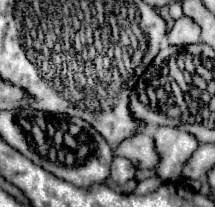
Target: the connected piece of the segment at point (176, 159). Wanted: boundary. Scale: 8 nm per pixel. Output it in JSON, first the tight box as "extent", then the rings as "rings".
{"extent":[154,126,198,182],"rings":[[[160,126],[154,142],[156,150],[160,152],[160,164],[156,168],[158,176],[164,182],[176,182],[182,174],[182,166],[198,148],[198,140],[190,132],[172,126]]]}

